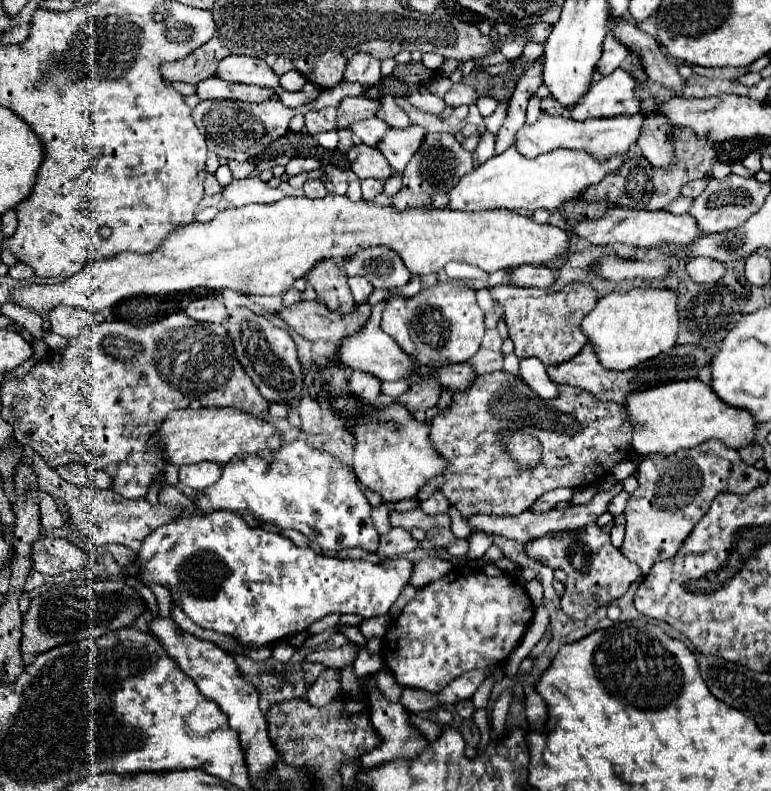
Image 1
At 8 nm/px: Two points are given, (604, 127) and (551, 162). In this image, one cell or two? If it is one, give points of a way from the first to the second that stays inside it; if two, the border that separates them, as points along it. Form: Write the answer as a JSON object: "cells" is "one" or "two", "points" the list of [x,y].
{"cells":"two","points":[[512,147],[515,147],[519,154],[530,159],[559,148],[587,151],[594,154],[600,161],[607,161],[607,158],[615,154],[631,153]]}

